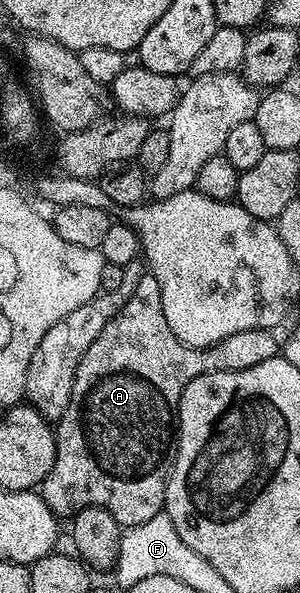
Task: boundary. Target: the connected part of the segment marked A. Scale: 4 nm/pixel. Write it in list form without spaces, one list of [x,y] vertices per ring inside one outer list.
[[[145,275],[120,314],[106,323],[102,335],[90,343],[86,355],[82,355],[82,363],[78,363],[70,403],[54,425],[54,467],[50,467],[50,475],[46,475],[42,486],[43,499],[52,512],[57,518],[71,519],[78,510],[97,505],[110,511],[121,527],[154,519],[154,515],[164,508],[182,391],[203,373],[242,371],[246,367],[258,367],[258,363],[266,363],[266,359],[274,359],[282,349],[281,342],[276,342],[276,335],[270,329],[255,329],[230,335],[230,339],[222,339],[208,349],[184,345],[174,331],[170,331],[166,315],[162,315],[162,291],[158,279]]]

